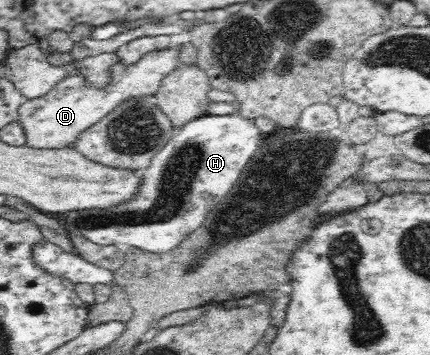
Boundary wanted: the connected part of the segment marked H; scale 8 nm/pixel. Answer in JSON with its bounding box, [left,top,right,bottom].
[64,113,263,254]

